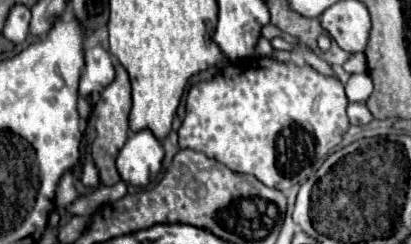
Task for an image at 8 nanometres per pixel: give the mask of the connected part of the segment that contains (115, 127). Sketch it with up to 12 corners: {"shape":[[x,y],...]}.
{"shape":[[128,74],[114,82],[92,110],[92,158],[100,184],[120,180],[114,160],[128,140]]}

